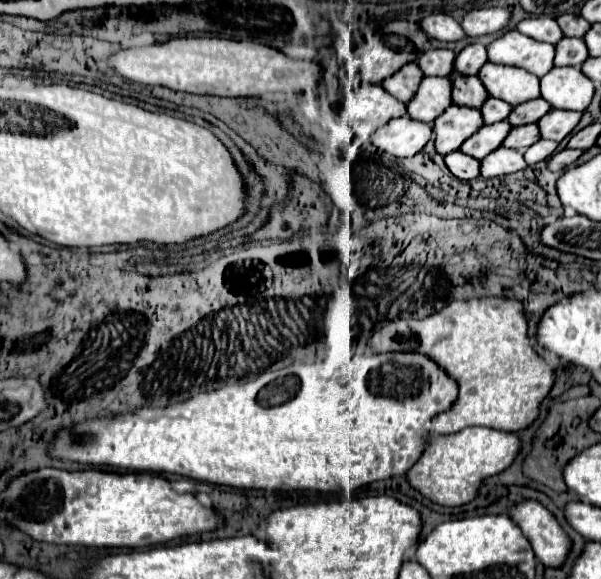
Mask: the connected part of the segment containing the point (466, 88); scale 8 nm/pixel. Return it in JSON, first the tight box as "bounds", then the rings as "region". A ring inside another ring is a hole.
{"bounds":[451,75,489,109],"region":[[[451,75],[451,79],[453,79],[453,103],[479,109],[487,101],[489,93],[479,77]]]}

